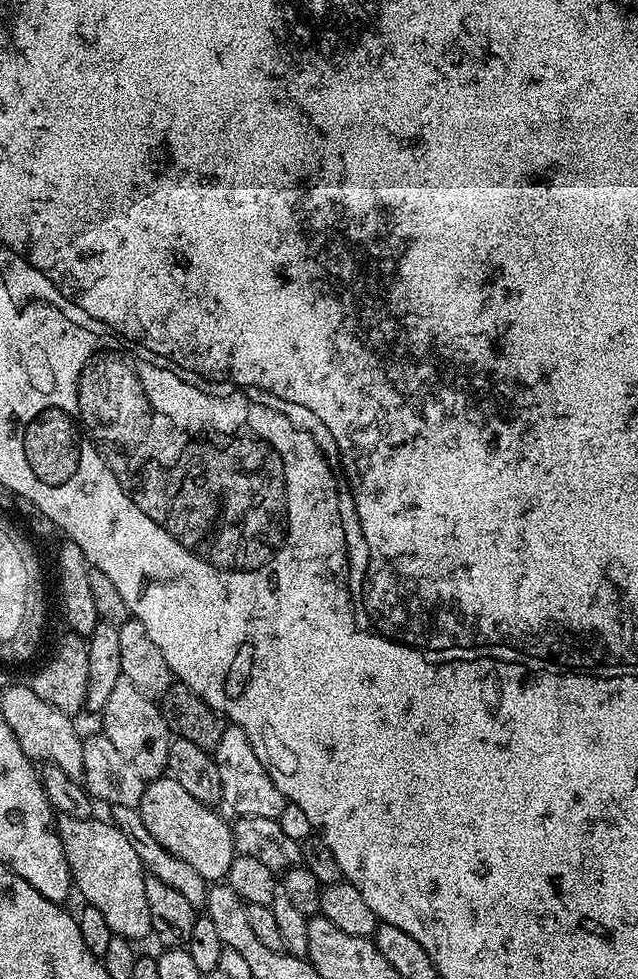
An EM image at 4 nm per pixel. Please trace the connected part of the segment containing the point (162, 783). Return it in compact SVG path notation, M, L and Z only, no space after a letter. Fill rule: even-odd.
M156 778L145 787L140 799L139 814L146 830L170 854L182 858L202 878L209 882L220 882L230 870L230 862L238 854L232 841L231 823L216 813L215 807L198 802L178 782L171 778Z

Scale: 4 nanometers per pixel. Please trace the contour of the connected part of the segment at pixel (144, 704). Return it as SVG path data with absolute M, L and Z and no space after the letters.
M121 678L114 686L110 698L106 698L106 706L102 713L104 728L102 735L114 742L118 754L138 770L138 774L145 778L156 778L168 767L168 745L170 733L164 715L160 712L160 705L155 700L146 698L134 682Z

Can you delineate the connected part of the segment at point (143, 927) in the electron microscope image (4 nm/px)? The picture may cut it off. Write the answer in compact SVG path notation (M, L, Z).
M61 815L54 827L59 836L68 869L72 875L75 891L80 891L81 901L102 910L106 926L110 926L113 936L121 936L131 942L149 939L152 936L150 906L146 903L146 875L130 838L117 830L115 824L107 819L68 817Z

